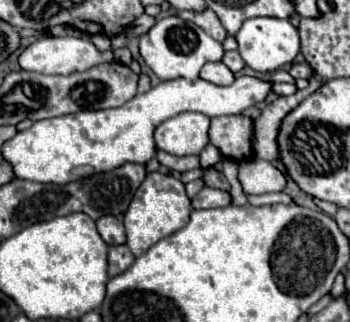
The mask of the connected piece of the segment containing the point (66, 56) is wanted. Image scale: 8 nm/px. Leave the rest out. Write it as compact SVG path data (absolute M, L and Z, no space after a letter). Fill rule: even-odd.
M82 34L80 38L76 36L66 36L66 38L52 38L52 36L42 36L36 42L32 42L18 58L18 64L22 70L30 72L40 72L40 74L72 74L72 72L84 72L92 68L94 64L102 64L102 60L112 60L112 52L98 52L94 44L88 40L88 34Z

